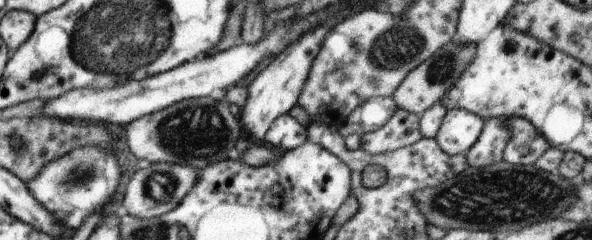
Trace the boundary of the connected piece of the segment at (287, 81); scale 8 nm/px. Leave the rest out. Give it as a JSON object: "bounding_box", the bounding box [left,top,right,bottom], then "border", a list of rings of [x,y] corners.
{"bounding_box":[241,16,349,140],"border":[[[340,16],[338,20],[326,20],[320,26],[316,26],[312,32],[306,32],[304,36],[300,36],[296,42],[292,42],[284,52],[280,52],[264,70],[262,70],[252,84],[248,88],[248,100],[246,106],[241,109],[241,126],[245,135],[252,136],[256,140],[264,140],[264,134],[268,132],[268,128],[272,126],[272,122],[279,116],[290,112],[292,107],[297,104],[298,97],[306,84],[308,73],[312,68],[314,58],[320,52],[320,44],[324,40],[324,36],[336,26],[338,23],[349,20],[348,16]]]}

